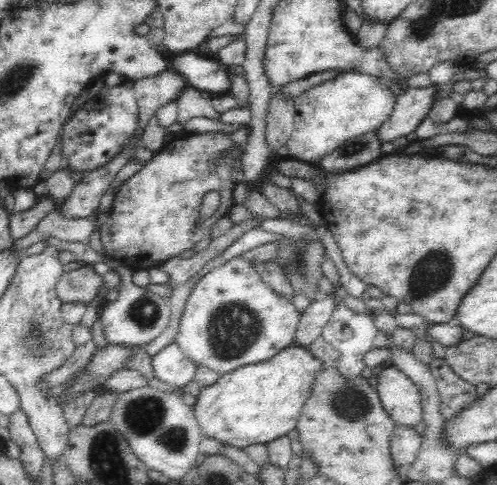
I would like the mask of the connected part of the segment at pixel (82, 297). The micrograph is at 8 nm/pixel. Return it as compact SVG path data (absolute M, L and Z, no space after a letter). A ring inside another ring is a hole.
M82 264L82 267L60 275L55 293L62 303L88 304L94 300L102 282L102 276L96 273L91 265Z

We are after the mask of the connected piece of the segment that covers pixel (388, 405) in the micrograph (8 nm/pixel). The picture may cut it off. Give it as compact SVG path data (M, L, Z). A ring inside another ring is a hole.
M383 367L377 376L380 402L395 426L416 428L422 420L423 406L418 386L398 367Z

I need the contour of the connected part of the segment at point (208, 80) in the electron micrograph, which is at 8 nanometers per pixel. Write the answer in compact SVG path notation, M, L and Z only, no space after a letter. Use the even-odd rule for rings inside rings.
M198 52L174 53L169 70L183 75L186 84L198 90L220 95L229 90L229 72L216 58L203 57Z

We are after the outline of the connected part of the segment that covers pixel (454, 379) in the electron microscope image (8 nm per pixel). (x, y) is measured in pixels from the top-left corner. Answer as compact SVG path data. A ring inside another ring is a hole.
M434 358L430 364L430 372L436 379L440 393L440 411L447 420L456 418L466 406L472 406L476 400L476 386L458 378L446 364L445 359Z

